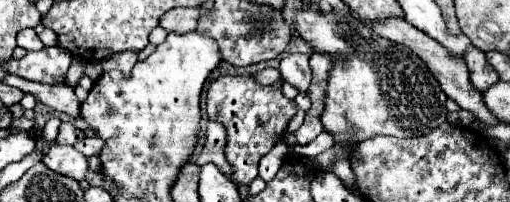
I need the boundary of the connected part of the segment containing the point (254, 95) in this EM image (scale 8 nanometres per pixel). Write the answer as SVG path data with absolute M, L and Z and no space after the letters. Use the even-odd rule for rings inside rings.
M220 76L210 82L208 94L208 118L220 122L228 134L226 158L234 166L232 180L236 184L250 184L258 176L258 162L264 154L268 154L278 140L286 136L286 126L296 114L294 100L284 98L272 86L260 86L252 80L252 76Z

